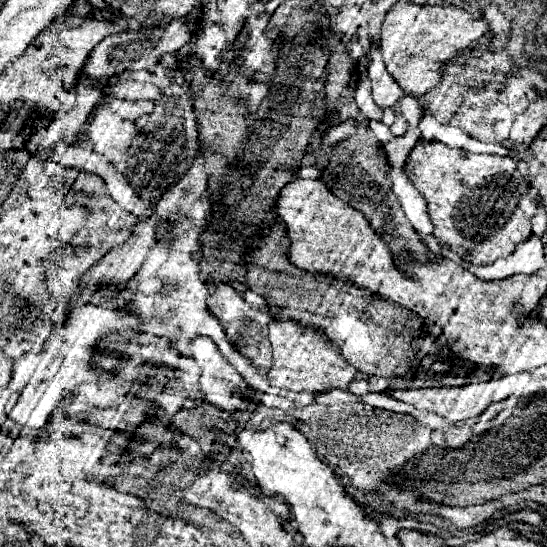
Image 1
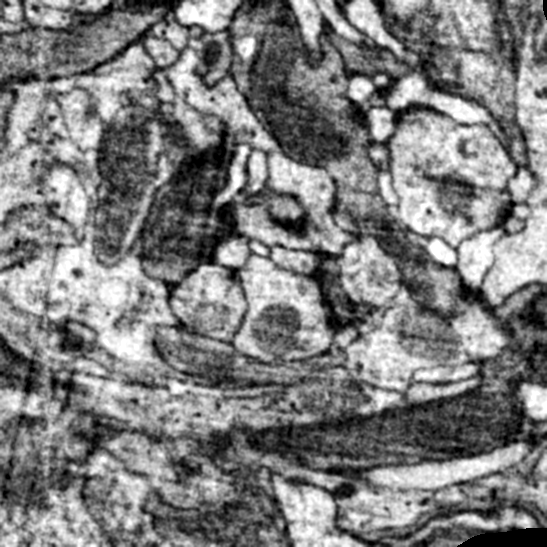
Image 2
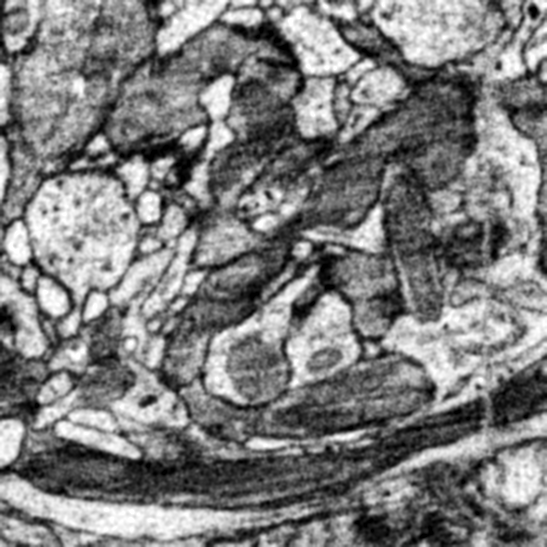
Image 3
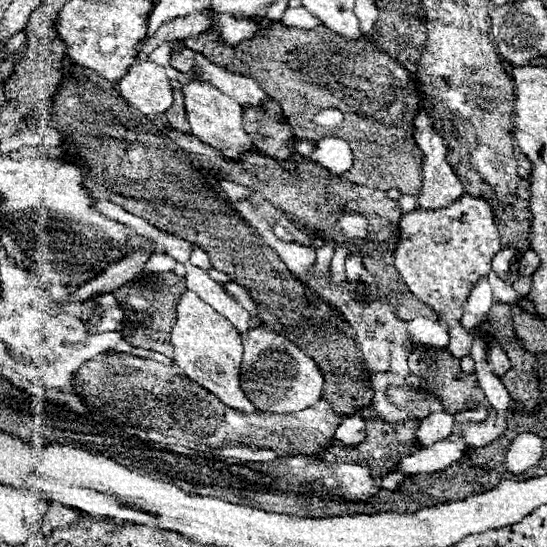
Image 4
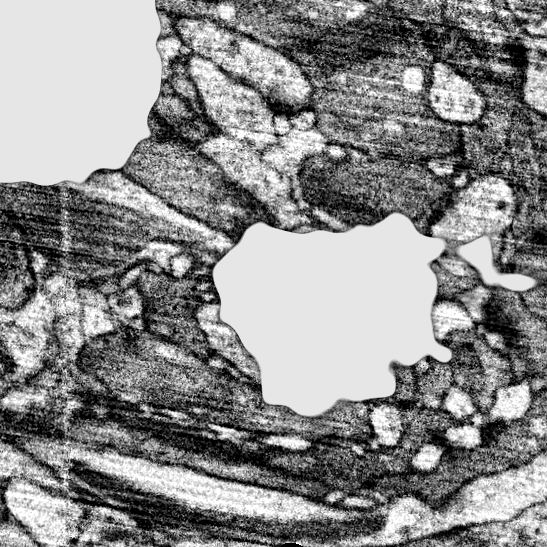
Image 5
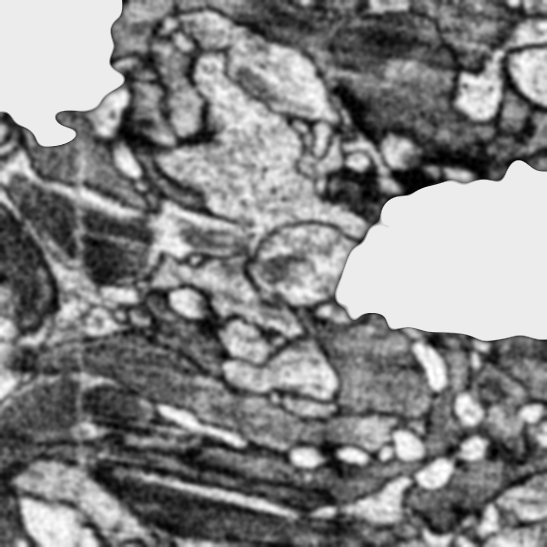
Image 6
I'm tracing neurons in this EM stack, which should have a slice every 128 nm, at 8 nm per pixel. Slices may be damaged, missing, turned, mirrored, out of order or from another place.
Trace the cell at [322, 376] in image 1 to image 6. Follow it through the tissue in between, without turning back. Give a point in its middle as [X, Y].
[303, 369]

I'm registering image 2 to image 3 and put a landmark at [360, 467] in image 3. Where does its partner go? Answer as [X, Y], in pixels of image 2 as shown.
[173, 429]

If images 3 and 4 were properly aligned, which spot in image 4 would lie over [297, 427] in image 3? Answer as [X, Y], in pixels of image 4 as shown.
[227, 430]

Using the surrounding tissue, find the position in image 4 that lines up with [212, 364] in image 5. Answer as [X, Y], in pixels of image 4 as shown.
[185, 389]

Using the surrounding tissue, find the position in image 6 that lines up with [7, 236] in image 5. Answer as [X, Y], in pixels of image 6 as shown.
[22, 235]

